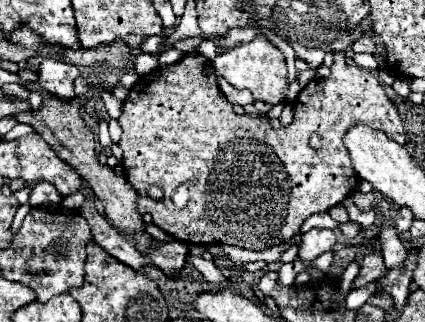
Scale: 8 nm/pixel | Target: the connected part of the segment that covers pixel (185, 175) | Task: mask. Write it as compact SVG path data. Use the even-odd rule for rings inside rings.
M198 52L186 54L176 64L156 68L142 76L132 86L118 118L118 124L122 126L122 138L118 146L124 150L126 180L138 194L138 212L150 212L158 228L186 244L210 246L220 242L246 250L266 250L290 240L308 216L326 212L328 208L340 204L350 194L352 186L354 190L358 186L358 176L354 174L342 144L342 136L348 132L348 128L352 124L380 128L400 145L406 142L406 134L396 106L378 84L376 74L346 62L342 52L334 56L330 70L332 72L328 78L316 78L302 88L296 98L294 122L278 130L258 116L238 116L216 84L212 62ZM314 130L318 136L322 136L322 148L318 150L314 150L308 142ZM148 186L160 186L164 190L164 198L160 202L150 200L146 196Z

